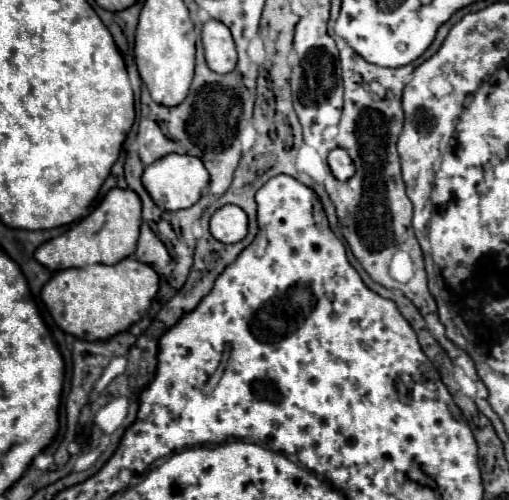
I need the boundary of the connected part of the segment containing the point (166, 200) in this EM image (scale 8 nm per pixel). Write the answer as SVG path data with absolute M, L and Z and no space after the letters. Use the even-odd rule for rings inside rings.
M167 154L165 158L145 166L145 172L143 172L143 186L147 188L155 204L163 210L181 210L181 208L193 206L203 196L209 182L211 182L209 172L203 166L203 162L197 156L189 156L189 154L183 154L183 156Z

